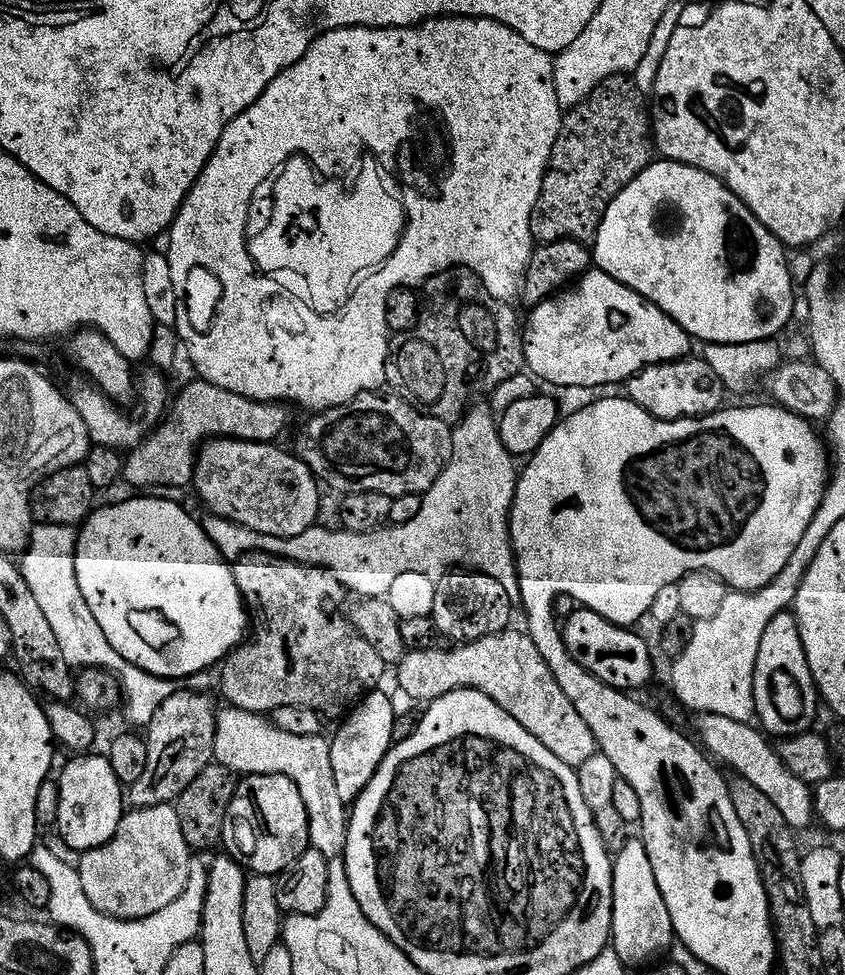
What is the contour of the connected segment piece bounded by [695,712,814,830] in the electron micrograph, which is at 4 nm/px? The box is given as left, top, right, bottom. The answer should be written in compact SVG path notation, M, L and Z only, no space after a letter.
M701 712L695 719L696 732L700 735L701 740L699 743L721 765L729 764L735 775L746 778L755 787L762 790L763 794L766 794L778 806L779 813L782 814L791 829L799 830L799 828L806 827L808 823L813 823L814 805L809 785L805 784L802 778L798 778L786 767L779 751L773 744L771 746L766 740L768 738L765 733L759 727L743 720L726 718L722 714L710 714L709 712Z

